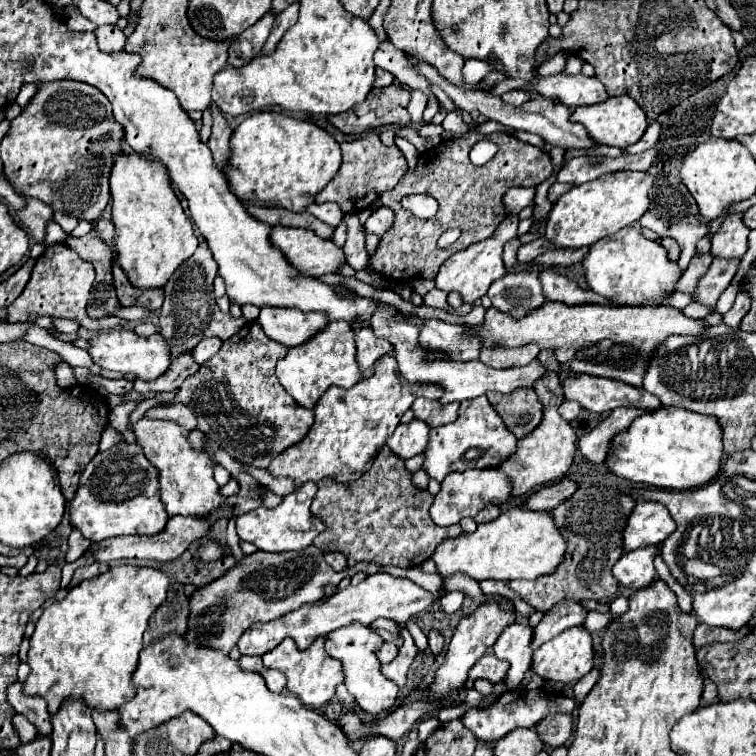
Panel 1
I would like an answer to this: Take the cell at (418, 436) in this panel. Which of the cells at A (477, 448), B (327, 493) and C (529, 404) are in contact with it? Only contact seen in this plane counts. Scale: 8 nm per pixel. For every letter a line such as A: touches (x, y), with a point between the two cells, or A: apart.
A: touches (427, 441)
B: touches (393, 453)
C: apart

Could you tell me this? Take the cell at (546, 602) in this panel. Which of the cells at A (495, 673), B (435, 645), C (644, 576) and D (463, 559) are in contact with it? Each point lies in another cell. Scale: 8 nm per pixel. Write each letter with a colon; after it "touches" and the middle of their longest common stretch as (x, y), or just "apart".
A: apart
B: apart
C: touches (613, 573)
D: touches (563, 557)

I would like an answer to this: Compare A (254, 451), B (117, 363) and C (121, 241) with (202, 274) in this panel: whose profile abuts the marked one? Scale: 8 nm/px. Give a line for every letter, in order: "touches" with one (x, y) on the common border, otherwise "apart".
A: touches (236, 333)
B: touches (166, 343)
C: touches (181, 265)

